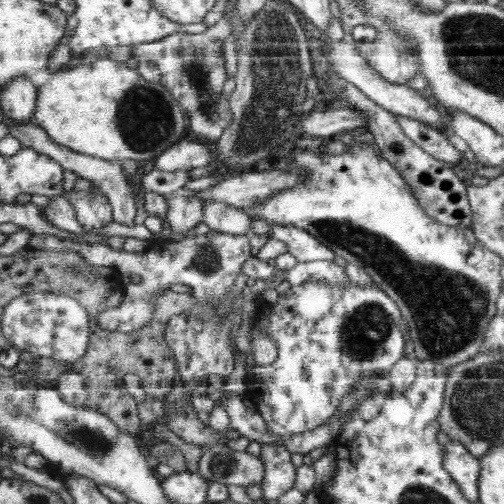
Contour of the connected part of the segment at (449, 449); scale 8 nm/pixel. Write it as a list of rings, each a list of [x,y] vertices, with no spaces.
[[[451,441],[443,446],[443,467],[458,484],[462,494],[470,501],[479,500],[479,460],[460,441]]]

